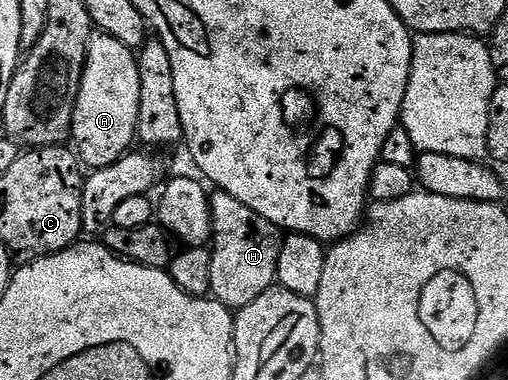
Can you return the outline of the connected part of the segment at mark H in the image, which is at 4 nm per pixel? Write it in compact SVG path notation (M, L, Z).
M210 194L210 232L212 235L212 284L210 294L237 312L252 304L256 296L275 285L278 277L279 231L264 216L252 212L236 196Z

